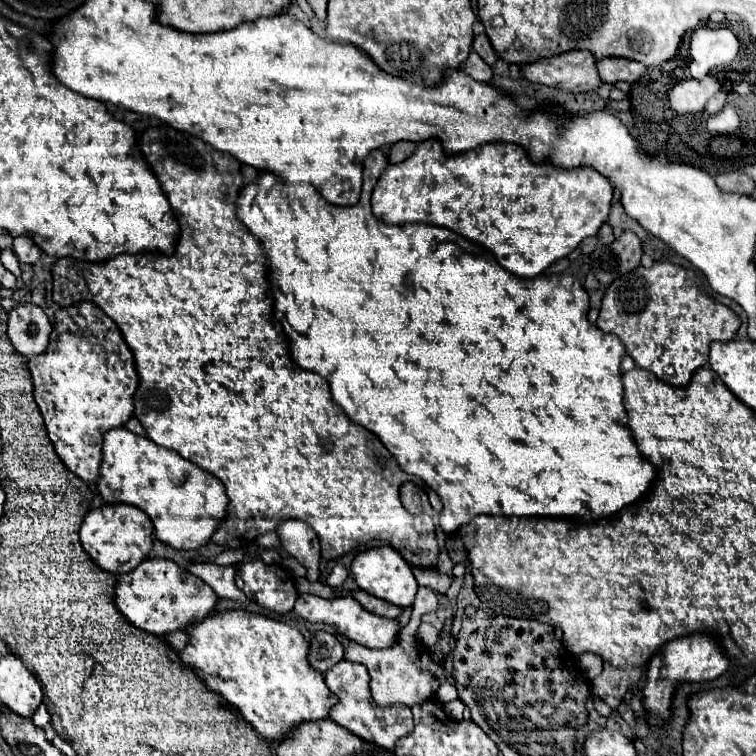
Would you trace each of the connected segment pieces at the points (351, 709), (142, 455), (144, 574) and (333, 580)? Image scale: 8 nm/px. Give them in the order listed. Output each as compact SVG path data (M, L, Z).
M347 659L339 661L335 667L331 667L325 673L325 683L337 695L337 703L331 707L329 717L335 719L347 731L365 739L367 743L389 749L393 753L395 741L399 741L399 737L405 737L405 733L413 729L413 715L411 715L410 707L400 704L381 707L381 705L375 705L375 701L371 701L369 673L361 663L351 663Z
M125 427L105 433L97 489L105 503L127 503L143 509L153 521L155 537L173 549L203 547L227 517L229 497L217 477Z
M145 559L131 573L119 575L115 585L115 607L119 609L119 613L127 617L131 625L159 637L187 629L187 625L191 625L193 621L209 615L215 603L217 595L205 581L169 559Z
M339 562L332 570L330 575L326 579L326 583L332 587L342 586L344 581L349 575L349 570Z

